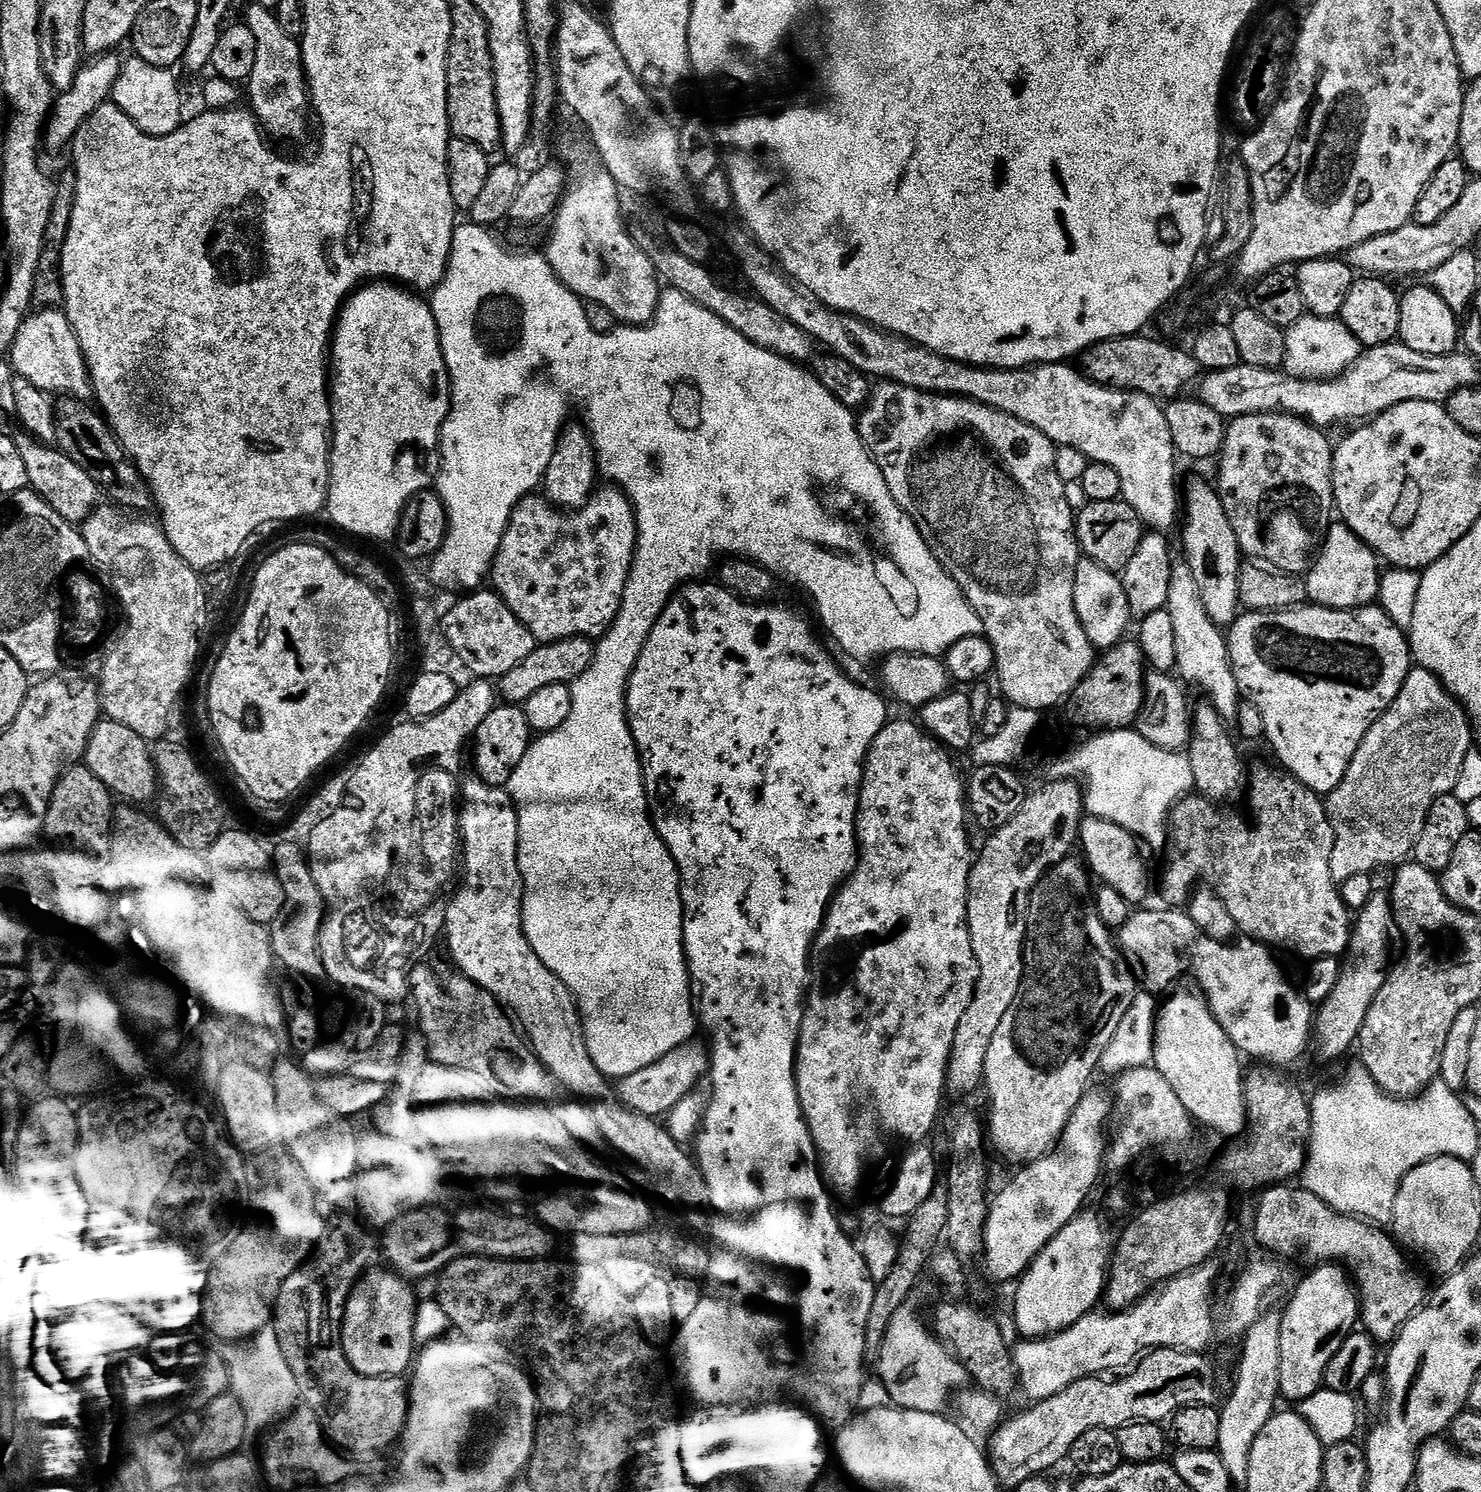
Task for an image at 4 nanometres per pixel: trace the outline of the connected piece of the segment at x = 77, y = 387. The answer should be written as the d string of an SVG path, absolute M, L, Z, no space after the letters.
M55 308L36 310L25 317L10 349L15 375L28 379L46 393L72 396L85 402L93 399L92 379L78 346L78 338L63 311Z

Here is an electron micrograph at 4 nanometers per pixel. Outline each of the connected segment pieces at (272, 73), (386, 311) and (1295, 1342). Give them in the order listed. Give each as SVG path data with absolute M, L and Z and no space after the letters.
M252 2L245 10L242 22L250 30L250 34L254 34L254 42L258 42L258 59L254 61L254 70L246 81L249 100L247 103L251 111L261 129L271 139L272 136L276 140L302 139L308 132L310 101L299 39L286 34L286 30L278 26L275 11L258 2Z
M368 282L357 288L345 300L332 333L328 395L332 406L332 423L326 516L329 516L344 532L353 532L354 535L365 536L368 540L388 540L391 536L393 539L400 526L400 515L410 502L410 498L414 498L420 492L429 491L437 483L440 475L440 431L452 405L452 383L448 377L446 358L442 354L440 331L432 313L431 303L423 295L396 282Z
M1320 1262L1313 1268L1316 1269L1309 1276L1301 1278L1288 1305L1280 1312L1282 1355L1278 1382L1285 1401L1301 1402L1322 1388L1330 1358L1338 1354L1338 1346L1342 1346L1360 1320L1360 1298L1351 1275L1336 1262Z

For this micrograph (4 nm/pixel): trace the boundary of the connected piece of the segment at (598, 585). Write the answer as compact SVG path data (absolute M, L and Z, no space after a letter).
M618 486L597 487L579 510L558 508L543 495L533 494L520 500L512 512L502 546L492 563L490 584L492 580L491 587L535 634L537 641L575 636L600 638L612 627L614 618L618 618L626 582L632 573L637 538L636 512L628 495Z

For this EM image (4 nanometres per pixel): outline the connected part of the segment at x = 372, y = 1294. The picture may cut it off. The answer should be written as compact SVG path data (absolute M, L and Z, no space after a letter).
M373 1267L360 1277L348 1299L341 1326L341 1342L346 1358L353 1364L354 1370L362 1375L407 1373L417 1347L414 1322L418 1296L412 1293L412 1288L408 1285L411 1283L399 1272L384 1268Z

